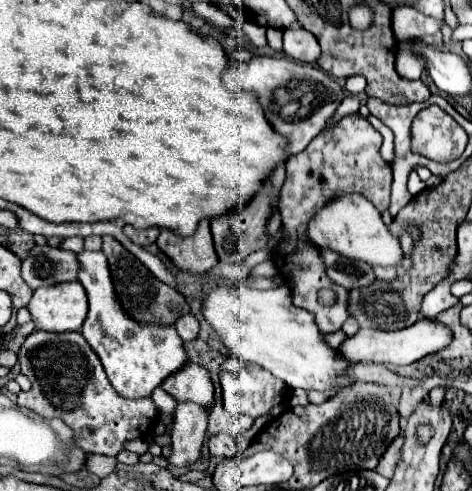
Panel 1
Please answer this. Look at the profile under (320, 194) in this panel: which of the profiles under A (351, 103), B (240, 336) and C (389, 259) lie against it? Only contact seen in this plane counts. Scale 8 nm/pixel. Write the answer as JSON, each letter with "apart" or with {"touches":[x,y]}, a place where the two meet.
{"A":{"touches":[341,119]},"B":{"touches":[303,308]},"C":{"touches":[331,201]}}

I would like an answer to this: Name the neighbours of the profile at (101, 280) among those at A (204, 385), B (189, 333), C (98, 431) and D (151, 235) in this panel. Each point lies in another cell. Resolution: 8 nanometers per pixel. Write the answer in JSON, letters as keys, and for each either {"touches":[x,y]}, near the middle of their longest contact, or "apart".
{"A":{"touches":[175,372]},"B":{"touches":[178,334]},"C":{"touches":[105,371]},"D":"apart"}

